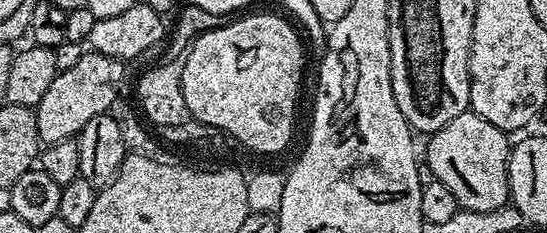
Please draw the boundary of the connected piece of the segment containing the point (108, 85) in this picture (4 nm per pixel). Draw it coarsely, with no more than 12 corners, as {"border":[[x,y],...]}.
{"border":[[85,52],[35,107],[42,143],[109,113],[122,63]]}

